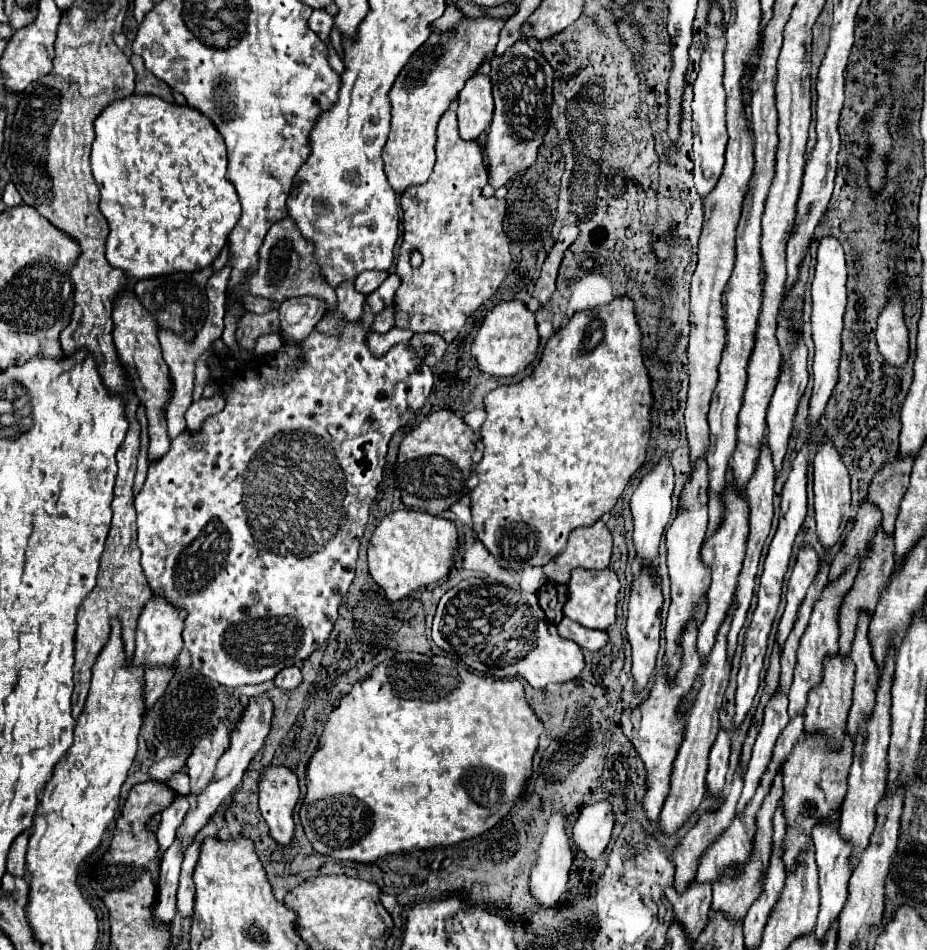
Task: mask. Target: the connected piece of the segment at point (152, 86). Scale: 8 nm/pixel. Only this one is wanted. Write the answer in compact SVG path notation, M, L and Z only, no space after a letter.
M132 55L132 57L130 57L130 63L132 63L132 67L136 69L136 93L138 93L138 95L156 95L156 97L160 97L160 99L164 99L164 101L168 101L168 103L174 103L174 99L172 99L172 89L170 89L164 81L156 79L156 77L144 67L144 61L142 61L138 55Z

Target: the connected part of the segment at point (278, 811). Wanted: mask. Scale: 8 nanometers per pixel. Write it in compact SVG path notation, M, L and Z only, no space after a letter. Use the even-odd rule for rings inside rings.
M268 765L260 771L258 803L262 817L270 827L270 835L282 845L290 845L294 835L292 811L298 803L298 779L288 767Z

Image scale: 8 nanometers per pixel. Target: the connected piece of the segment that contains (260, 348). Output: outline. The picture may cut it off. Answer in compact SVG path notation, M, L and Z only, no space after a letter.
M268 333L268 335L264 335L264 337L260 337L258 341L256 341L256 347L254 347L254 351L256 351L256 355L268 355L268 353L274 353L276 351L276 347L280 347L280 335L278 333Z

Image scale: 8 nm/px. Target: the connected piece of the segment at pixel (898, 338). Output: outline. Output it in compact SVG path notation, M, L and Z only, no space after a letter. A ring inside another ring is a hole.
M894 295L878 317L878 349L890 365L904 365L908 359L908 329L902 317L902 301Z

